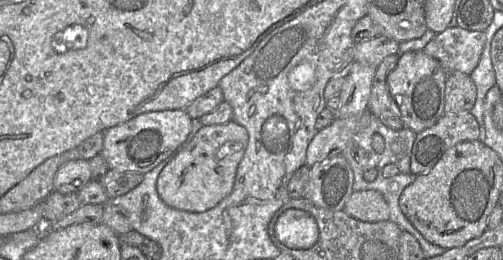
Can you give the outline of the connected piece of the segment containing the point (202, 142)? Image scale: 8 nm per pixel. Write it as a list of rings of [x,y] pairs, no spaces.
[[[232,120],[225,124],[202,126],[188,145],[158,176],[156,184],[158,195],[165,204],[178,210],[200,213],[215,207],[231,193],[237,168],[244,156],[247,144],[248,132],[246,128]]]

